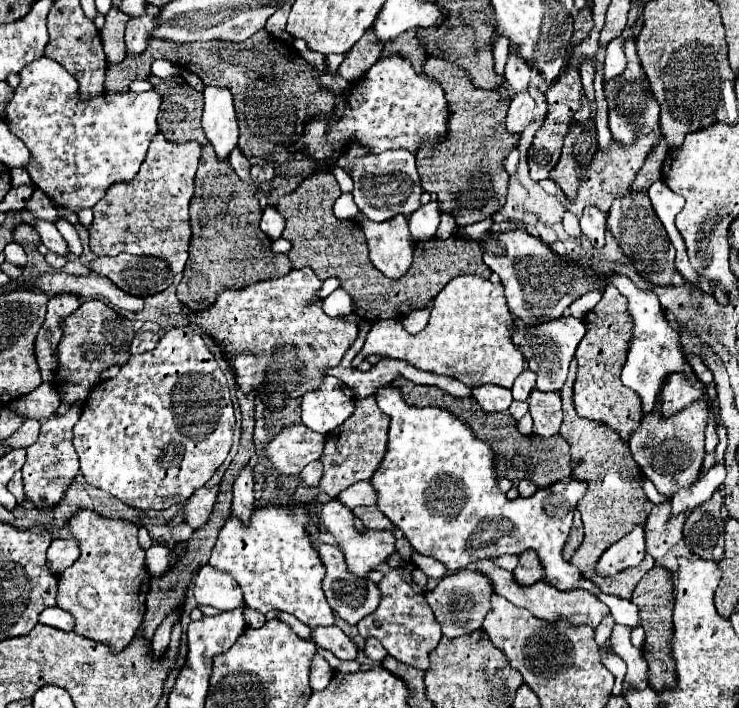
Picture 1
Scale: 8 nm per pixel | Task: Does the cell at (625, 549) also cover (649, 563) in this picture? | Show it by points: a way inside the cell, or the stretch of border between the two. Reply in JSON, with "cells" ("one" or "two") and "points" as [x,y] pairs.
{"cells":"two","points":[[596,577],[608,578],[628,568],[636,567],[644,560],[645,556],[647,555]]}

